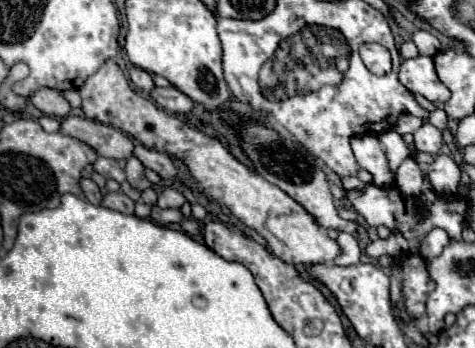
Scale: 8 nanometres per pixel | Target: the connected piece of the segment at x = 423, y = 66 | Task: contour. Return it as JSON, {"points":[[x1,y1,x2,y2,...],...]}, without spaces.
{"points":[[418,55,414,59,404,59,400,65,400,83,412,91,418,93,432,103,446,103,450,99,450,91,436,75,434,61,430,57]]}

